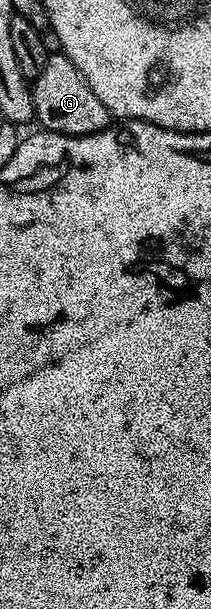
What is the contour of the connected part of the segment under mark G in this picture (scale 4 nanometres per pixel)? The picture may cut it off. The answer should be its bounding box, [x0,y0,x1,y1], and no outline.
[32,52,111,137]

